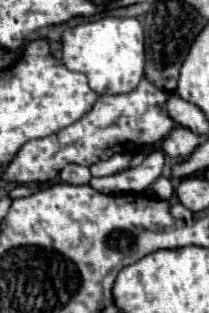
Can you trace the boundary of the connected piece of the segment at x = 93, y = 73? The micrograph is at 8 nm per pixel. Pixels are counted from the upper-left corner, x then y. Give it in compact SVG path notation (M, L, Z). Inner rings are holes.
M106 16L67 28L61 36L63 64L89 78L89 86L97 94L125 94L135 90L145 70L145 38L137 18Z

